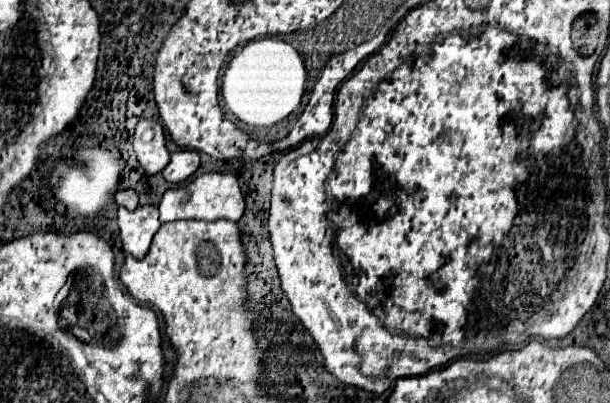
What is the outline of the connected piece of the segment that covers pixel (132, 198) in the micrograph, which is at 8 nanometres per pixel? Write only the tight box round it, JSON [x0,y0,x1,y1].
[115,189,137,211]

